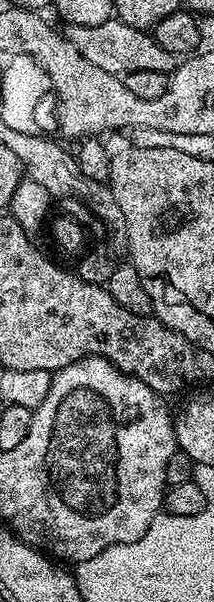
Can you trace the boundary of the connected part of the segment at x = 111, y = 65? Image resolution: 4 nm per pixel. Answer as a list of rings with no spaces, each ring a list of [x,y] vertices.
[[[112,16],[105,24],[96,26],[67,26],[65,37],[89,60],[89,64],[97,64],[97,68],[110,74],[125,75],[129,72],[161,72],[170,75],[177,65],[176,55],[165,52],[161,44],[157,44],[154,33],[138,30]]]

